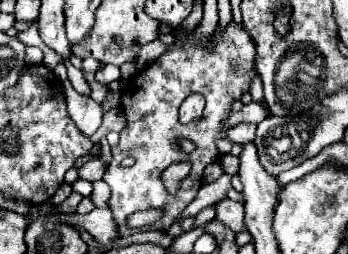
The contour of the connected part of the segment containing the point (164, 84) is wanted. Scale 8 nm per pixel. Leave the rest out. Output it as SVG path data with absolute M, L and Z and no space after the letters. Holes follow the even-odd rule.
M233 22L227 26L227 30L223 32L223 36L217 40L217 30L215 34L209 38L209 44L199 44L199 46L183 46L185 40L191 36L193 32L181 32L181 34L175 34L177 40L173 44L173 48L169 52L165 52L159 60L155 60L149 68L145 68L143 72L139 72L135 78L131 78L131 82L125 86L123 94L121 94L121 108L127 116L127 126L123 128L121 132L121 140L115 148L111 148L113 152L113 160L111 164L107 166L105 170L105 176L103 180L109 184L111 188L111 198L109 198L109 208L119 224L119 232L121 236L129 236L131 232L137 232L137 230L131 230L127 226L127 218L129 214L133 212L139 212L139 210L149 210L149 208L155 208L155 210L163 210L163 218L157 222L157 224L151 224L151 226L145 226L145 228L139 228L139 230L167 230L171 226L171 222L175 220L175 216L179 216L189 202L195 200L199 188L201 188L201 174L203 174L203 168L215 160L219 160L219 152L217 152L217 138L225 138L227 136L227 130L223 128L225 126L225 118L231 114L231 104L233 100L239 100L243 92L249 90L249 84L251 80L257 76L255 72L255 46L251 46L251 38L247 38L247 34L243 34L243 26L235 26ZM213 46L213 52L209 52L207 48ZM189 94L201 94L205 96L207 100L207 106L203 110L203 116L201 118L195 118L191 120L189 124L181 124L179 122L179 106L183 104L183 100L189 96ZM177 138L187 138L195 144L195 150L191 154L183 154L179 152L179 146L177 146ZM127 156L133 156L135 158L135 164L131 168L123 168L121 166L121 160L127 158ZM183 160L189 160L193 166L191 166L191 172L179 182L179 188L175 194L169 194L167 188L163 186L163 180L161 180L161 174L163 170L173 164L173 162L183 162Z

